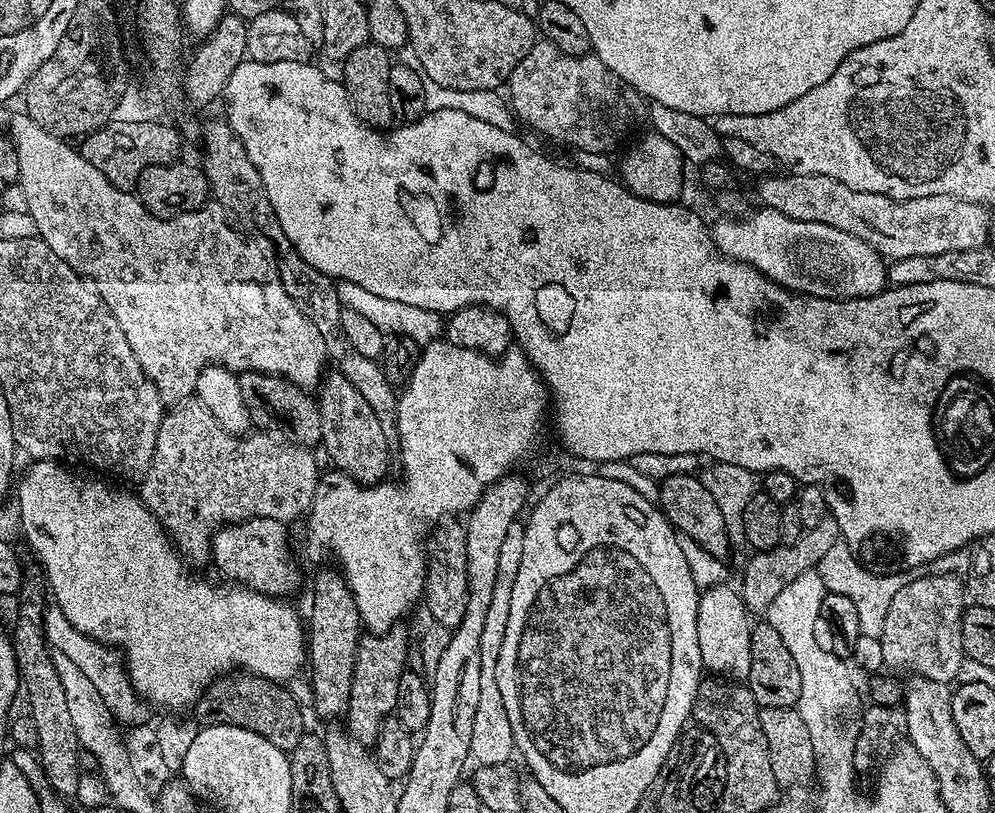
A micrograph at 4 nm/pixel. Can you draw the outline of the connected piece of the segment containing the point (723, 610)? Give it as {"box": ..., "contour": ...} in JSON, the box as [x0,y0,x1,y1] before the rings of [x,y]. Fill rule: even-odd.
{"box":[698,584,751,681],"contour":[[[721,584],[705,589],[698,606],[698,646],[702,656],[703,669],[711,675],[745,681],[750,672],[751,619],[737,589]]]}

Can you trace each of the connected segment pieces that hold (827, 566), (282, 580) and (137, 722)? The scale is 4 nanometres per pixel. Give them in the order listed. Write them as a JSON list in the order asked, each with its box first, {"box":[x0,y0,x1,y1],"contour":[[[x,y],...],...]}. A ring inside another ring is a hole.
[{"box":[818,542,909,637],"contour":[[[843,542],[834,544],[826,554],[823,554],[818,571],[827,591],[842,594],[842,598],[850,601],[854,615],[860,619],[862,636],[879,637],[882,634],[882,626],[886,626],[886,610],[890,610],[890,601],[909,581],[909,577],[904,574],[881,574],[864,567],[856,553]]]},{"box":[211,518,300,598],"contour":[[[253,518],[244,520],[240,524],[226,524],[212,535],[211,563],[216,563],[216,568],[224,576],[229,576],[229,581],[245,588],[253,588],[264,596],[277,598],[287,597],[287,592],[292,592],[300,584],[300,576],[296,573],[296,560],[292,557],[292,544],[288,541],[288,532],[285,521],[274,518]]]},{"box":[44,604,150,727],"contour":[[[50,604],[44,611],[44,632],[49,645],[69,658],[78,670],[85,674],[86,678],[93,683],[95,690],[102,697],[102,702],[110,710],[117,723],[125,727],[140,726],[149,721],[148,711],[150,706],[143,697],[140,697],[128,677],[123,655],[114,648],[101,644],[100,641],[91,639],[72,626],[60,607]]]}]

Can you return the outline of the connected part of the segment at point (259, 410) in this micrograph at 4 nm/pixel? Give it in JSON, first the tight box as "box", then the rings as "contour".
{"box":[239,372,322,449],"contour":[[[241,372],[239,377],[246,410],[257,429],[287,436],[303,448],[315,449],[320,444],[322,438],[320,405],[313,397],[312,400],[308,397],[311,395],[305,389],[292,384],[286,378],[271,376],[265,372]]]}

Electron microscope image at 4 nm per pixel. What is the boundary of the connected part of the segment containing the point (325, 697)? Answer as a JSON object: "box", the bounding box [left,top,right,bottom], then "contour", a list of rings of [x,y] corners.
{"box":[306,568,362,716],"contour":[[[332,568],[317,574],[312,584],[312,609],[308,616],[306,612],[306,664],[309,669],[312,667],[311,703],[320,716],[347,713],[350,686],[354,682],[356,647],[362,635],[354,594],[344,580],[344,573]]]}

